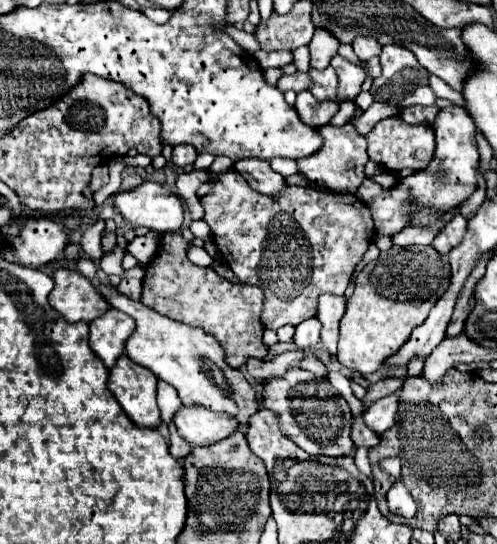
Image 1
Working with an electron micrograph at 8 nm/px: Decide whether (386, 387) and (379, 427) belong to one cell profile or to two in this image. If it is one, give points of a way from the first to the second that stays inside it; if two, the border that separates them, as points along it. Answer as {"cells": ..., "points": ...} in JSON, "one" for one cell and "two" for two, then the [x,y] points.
{"cells":"two","points":[[365,409],[368,409],[374,402],[376,402],[376,400],[397,393]]}

